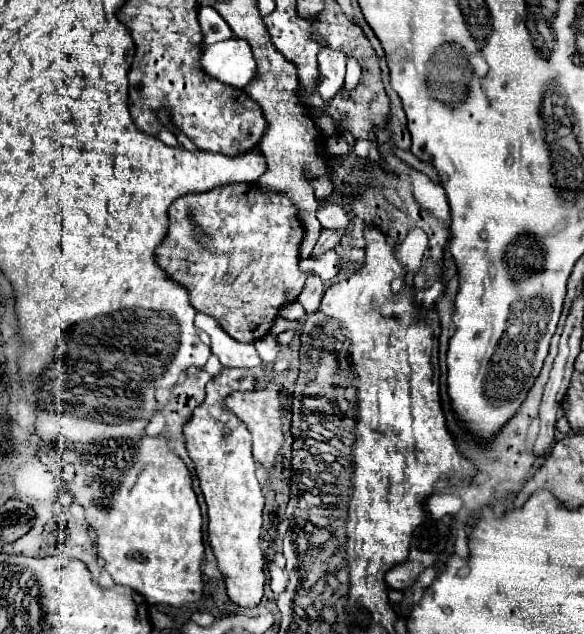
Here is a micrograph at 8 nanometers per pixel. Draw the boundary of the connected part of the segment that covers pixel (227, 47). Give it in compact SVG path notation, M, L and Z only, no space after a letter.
M231 37L229 41L221 41L221 43L215 43L215 45L205 45L201 49L201 69L221 83L229 83L237 89L243 89L253 79L253 75L257 71L257 63L253 59L249 43L245 39Z

